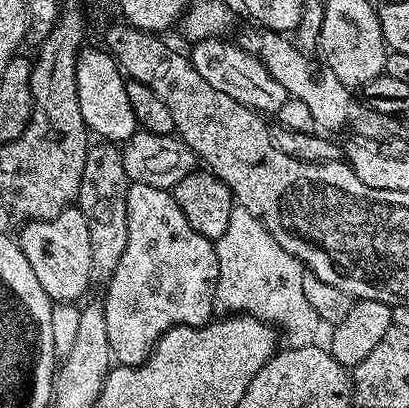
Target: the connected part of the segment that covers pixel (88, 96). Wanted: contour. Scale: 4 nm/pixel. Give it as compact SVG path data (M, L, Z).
M83 48L73 63L73 69L75 69L73 81L77 100L81 104L81 116L88 131L96 139L105 142L124 144L130 140L137 131L137 123L133 116L133 104L129 104L128 79L124 71L120 70L118 62L106 49Z

